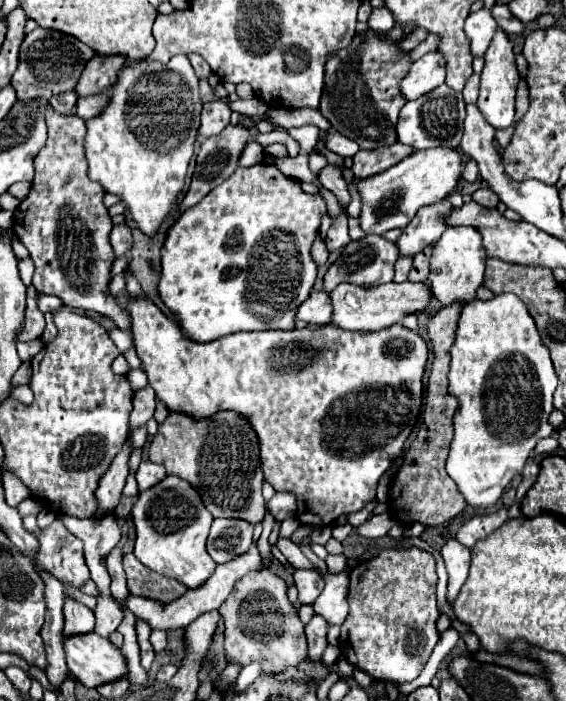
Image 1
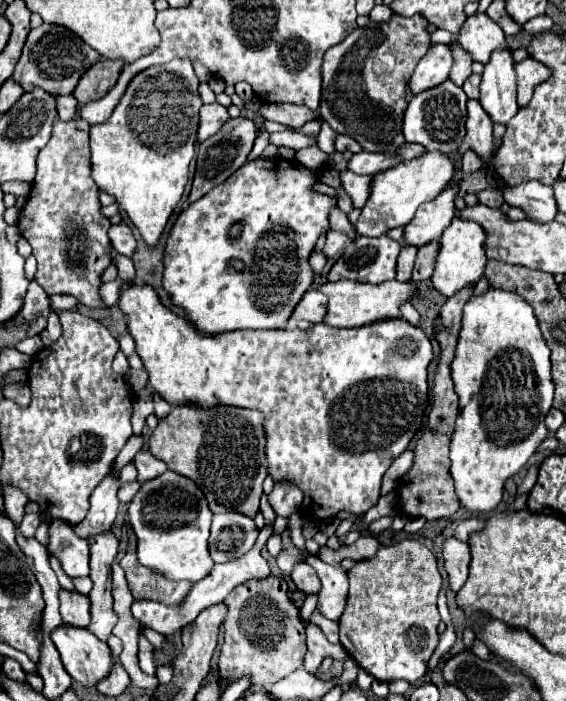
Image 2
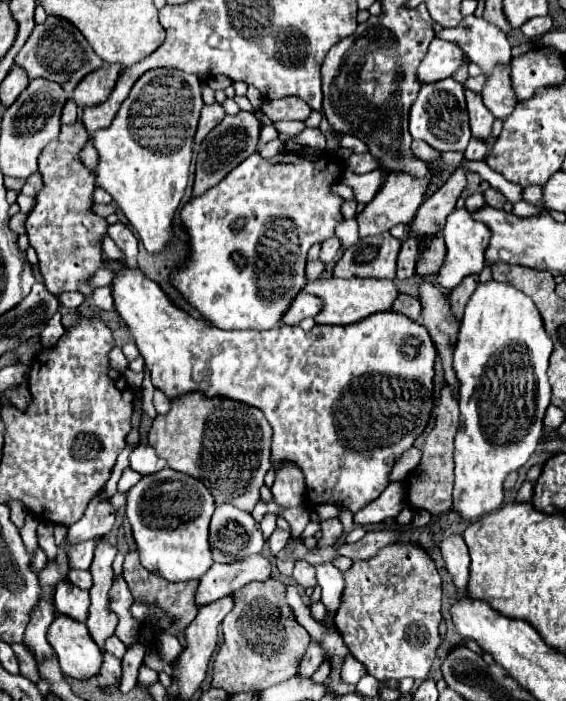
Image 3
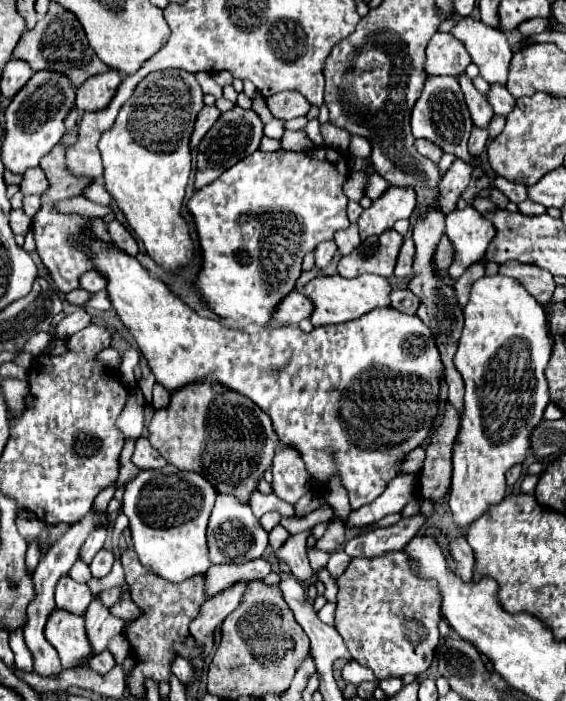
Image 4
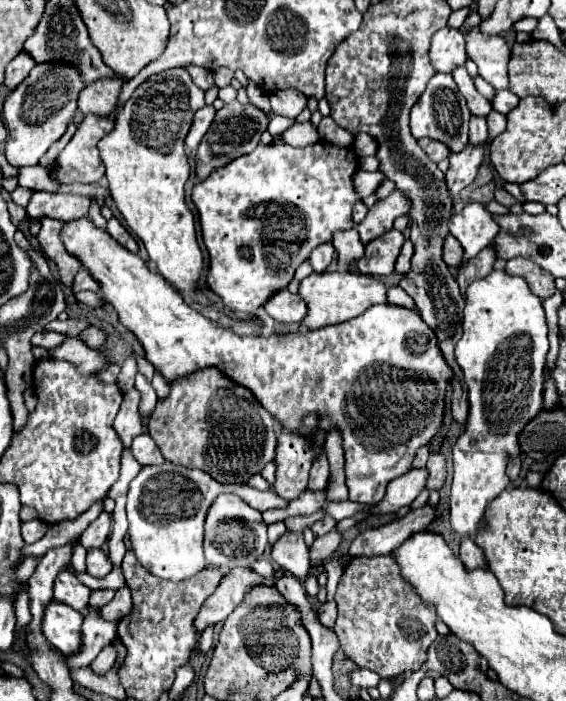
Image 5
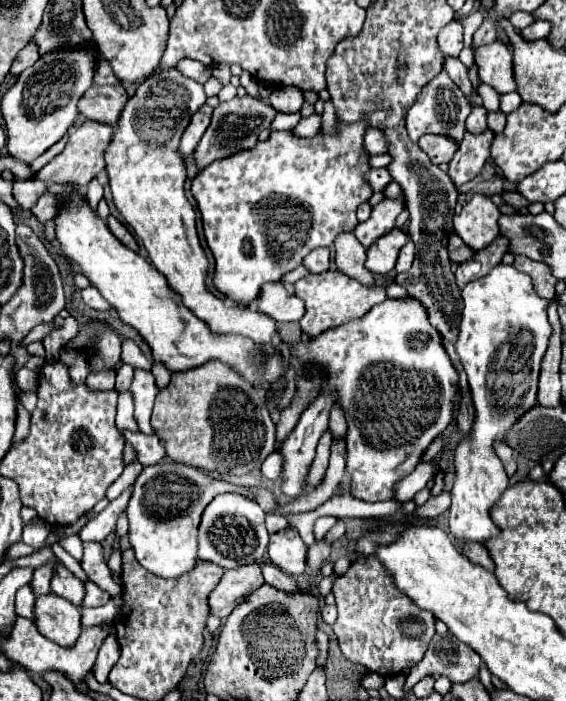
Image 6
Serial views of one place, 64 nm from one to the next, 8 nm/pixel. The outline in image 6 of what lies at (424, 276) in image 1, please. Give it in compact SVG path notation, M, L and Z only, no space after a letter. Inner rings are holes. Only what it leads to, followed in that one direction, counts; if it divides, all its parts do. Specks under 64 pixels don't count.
M450 234L450 244L448 244L448 254L452 262L466 262L470 258L474 258L474 250L458 236L458 234Z

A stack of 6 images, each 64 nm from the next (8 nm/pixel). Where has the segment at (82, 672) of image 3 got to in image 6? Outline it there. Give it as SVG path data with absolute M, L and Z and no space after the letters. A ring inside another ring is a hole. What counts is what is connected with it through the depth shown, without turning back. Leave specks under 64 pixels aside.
M50 594L36 596L34 604L34 624L40 634L58 642L62 646L70 646L70 642L78 640L80 634L80 608L64 598Z

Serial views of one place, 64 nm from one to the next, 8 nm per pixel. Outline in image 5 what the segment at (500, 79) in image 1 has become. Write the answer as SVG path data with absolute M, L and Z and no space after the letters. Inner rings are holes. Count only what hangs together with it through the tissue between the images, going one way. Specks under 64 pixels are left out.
M498 90L496 96L494 96L494 100L492 100L492 108L498 110L498 112L502 112L502 114L508 114L510 110L514 110L518 106L518 102L520 102L520 98L514 92L510 92L510 90Z

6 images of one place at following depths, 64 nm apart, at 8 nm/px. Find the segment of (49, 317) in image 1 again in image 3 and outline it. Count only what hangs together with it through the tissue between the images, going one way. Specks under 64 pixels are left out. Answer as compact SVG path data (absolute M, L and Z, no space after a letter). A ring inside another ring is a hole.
M57 312L48 320L48 324L44 327L44 330L40 333L40 341L44 348L52 348L62 334L64 334L65 329L61 323L62 314Z

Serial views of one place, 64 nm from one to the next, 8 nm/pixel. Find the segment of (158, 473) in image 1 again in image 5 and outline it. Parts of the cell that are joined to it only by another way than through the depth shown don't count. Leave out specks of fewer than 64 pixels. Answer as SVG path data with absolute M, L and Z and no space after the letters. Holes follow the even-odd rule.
M140 434L132 440L132 454L142 466L152 466L152 464L164 462L164 456L158 450L158 444L150 438L150 434Z

